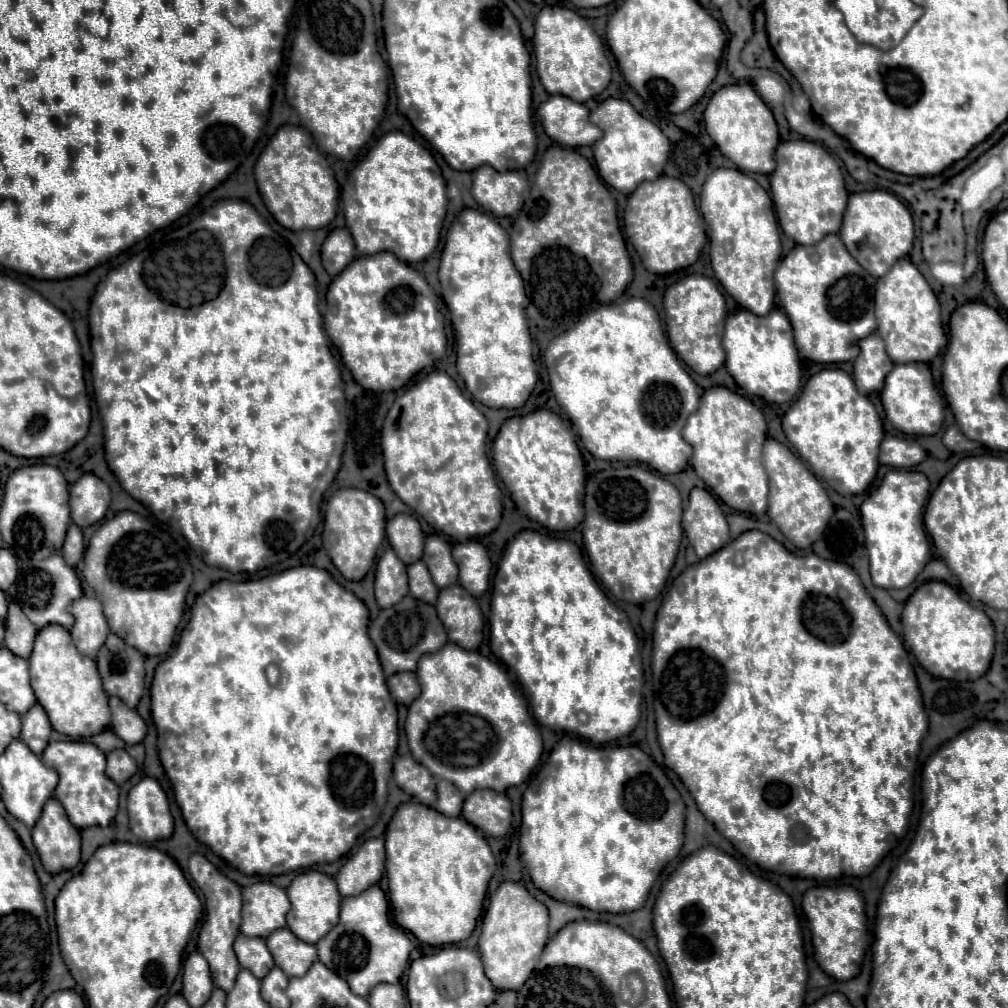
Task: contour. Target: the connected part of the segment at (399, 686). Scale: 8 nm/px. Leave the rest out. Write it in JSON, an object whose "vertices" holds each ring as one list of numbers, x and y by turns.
{"vertices":[[398,672,392,674,388,680,388,690,392,694,392,698,404,706,408,706,412,702,412,698,416,698,420,694,420,686,416,680,414,672]]}

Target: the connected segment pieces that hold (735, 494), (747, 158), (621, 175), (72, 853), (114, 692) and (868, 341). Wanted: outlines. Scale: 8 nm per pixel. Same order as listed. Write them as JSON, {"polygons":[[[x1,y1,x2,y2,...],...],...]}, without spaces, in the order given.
{"polygons":[[[712,386,702,394,700,408,684,430,684,440,694,448,690,464,704,484,730,508,762,516,768,504,768,476,762,466,762,444,766,440,766,420,746,398,726,386]],[[750,84,720,88,704,110,704,126,720,152,730,158,742,172,770,174,776,168,774,150,778,146,778,126,770,108]],[[606,98,596,110,590,112,590,120,604,132,604,136,592,148,598,174,606,184,624,194,630,194,640,182,656,180,662,174,668,160,670,142,664,132,654,122,638,114,628,100]],[[56,798,44,804,42,816,32,828,32,840,42,866,50,874,70,870,80,862,80,832,68,822,64,808]],[[110,634,96,656,98,672,108,696,118,696,128,708,136,708,144,692,144,656]],[[870,334,860,340,860,354,854,360,854,384,860,394,878,392,884,386,886,374,892,370,894,362,884,350,884,342,878,334]]]}

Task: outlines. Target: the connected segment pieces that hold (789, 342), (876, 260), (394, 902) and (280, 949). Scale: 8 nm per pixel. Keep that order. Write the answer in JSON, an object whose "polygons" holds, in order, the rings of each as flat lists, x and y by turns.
{"polygons":[[[774,308,766,316,756,316,748,310,730,314,726,318,722,346,726,352,726,370,748,394,778,404,793,400,798,395,801,390,802,365,794,346,792,326,780,308]],[[886,190,856,192,848,198,844,210,844,220,838,236,842,238,846,250,872,274,874,278,884,276,898,258,908,256,914,242,914,222,908,208]],[[404,802,394,810,386,828,388,898,394,922,400,928,412,932,420,942,430,946,446,946,466,940,476,928,476,920,482,912,484,896,494,870,496,860,484,834,470,822,464,822,462,816,448,818,420,802]],[[288,928,274,930,266,938,266,946,274,958,274,964,288,976,304,976,308,966,316,962,316,948,300,942]]]}

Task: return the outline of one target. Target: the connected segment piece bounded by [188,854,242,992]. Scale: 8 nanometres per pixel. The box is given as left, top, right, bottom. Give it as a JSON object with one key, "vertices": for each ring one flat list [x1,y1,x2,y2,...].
{"vertices":[[192,854,188,860,188,870,202,894,206,896,206,914,204,922,198,934,198,950,210,964,210,976,214,986,220,986,224,992,232,990,236,974,240,972,240,964,236,960,236,954,232,950,232,942,238,934,240,926,240,910,242,910,242,898,240,898,240,886,232,880,228,880,218,868,214,868,202,854]]}

